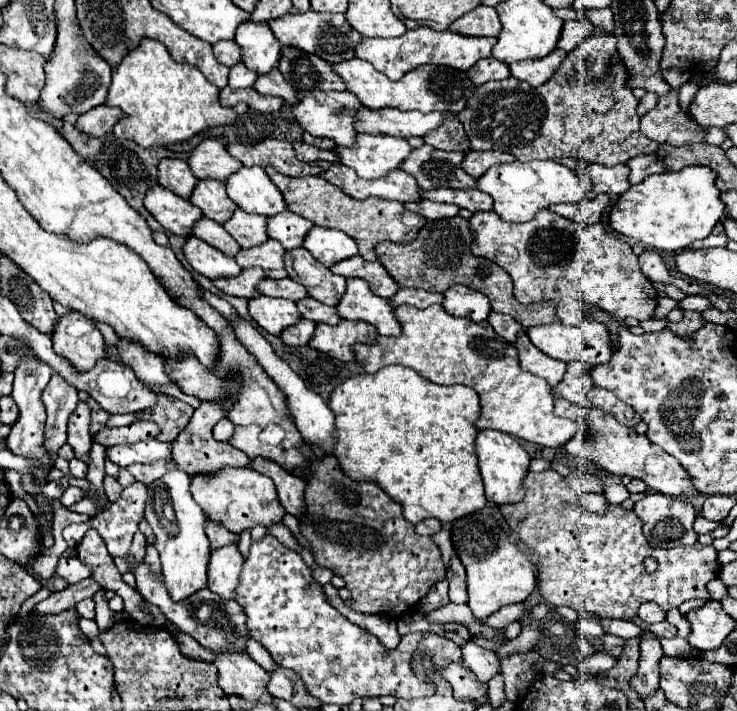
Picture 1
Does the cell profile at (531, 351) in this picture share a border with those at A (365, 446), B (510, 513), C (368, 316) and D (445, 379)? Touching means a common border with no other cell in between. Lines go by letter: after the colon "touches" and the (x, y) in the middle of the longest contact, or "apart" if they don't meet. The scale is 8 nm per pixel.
A: apart
B: apart
C: apart
D: touches (527, 370)

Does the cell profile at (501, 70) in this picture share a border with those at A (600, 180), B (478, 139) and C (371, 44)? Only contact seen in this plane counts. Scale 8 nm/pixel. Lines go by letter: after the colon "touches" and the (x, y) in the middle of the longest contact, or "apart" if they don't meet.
A: apart
B: touches (493, 80)
C: touches (477, 61)

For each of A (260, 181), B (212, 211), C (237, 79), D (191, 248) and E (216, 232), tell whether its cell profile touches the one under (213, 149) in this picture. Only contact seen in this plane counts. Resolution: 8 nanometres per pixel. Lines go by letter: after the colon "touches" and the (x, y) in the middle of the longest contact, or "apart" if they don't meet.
A: touches (233, 173)
B: touches (210, 178)
C: apart
D: apart
E: apart

